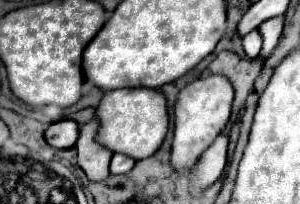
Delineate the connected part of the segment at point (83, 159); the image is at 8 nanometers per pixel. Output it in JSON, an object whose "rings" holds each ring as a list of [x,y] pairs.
{"rings":[[[92,120],[80,128],[80,136],[76,142],[78,150],[78,166],[86,172],[90,182],[100,182],[110,176],[108,164],[112,158],[112,152],[106,150],[104,146],[96,144],[96,132],[98,132],[98,122]]]}

